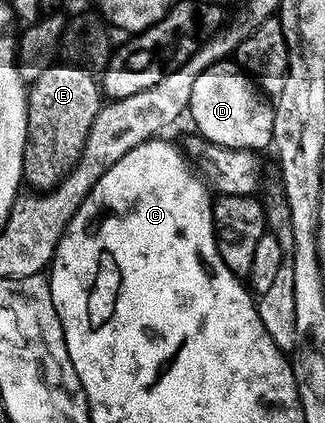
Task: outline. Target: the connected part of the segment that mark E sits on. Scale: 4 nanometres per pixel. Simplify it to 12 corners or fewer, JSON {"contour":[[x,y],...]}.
{"contour":[[90,68],[30,81],[23,170],[61,183],[100,107]]}

